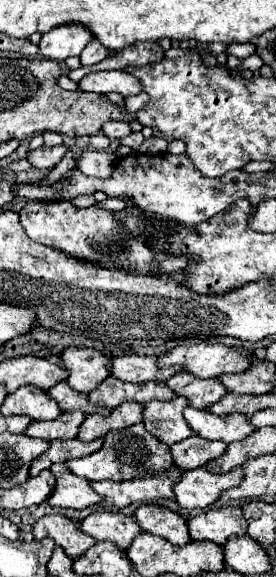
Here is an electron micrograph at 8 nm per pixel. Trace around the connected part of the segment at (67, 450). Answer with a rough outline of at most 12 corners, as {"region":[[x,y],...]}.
{"region":[[54,440],[30,464],[30,476],[38,476],[54,462],[84,458],[102,446],[92,442]]}

